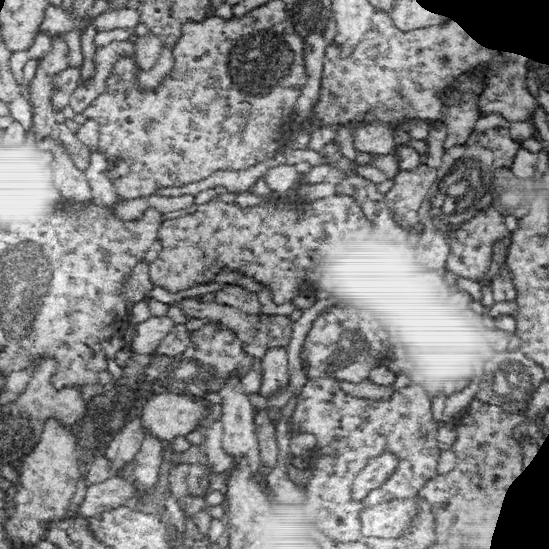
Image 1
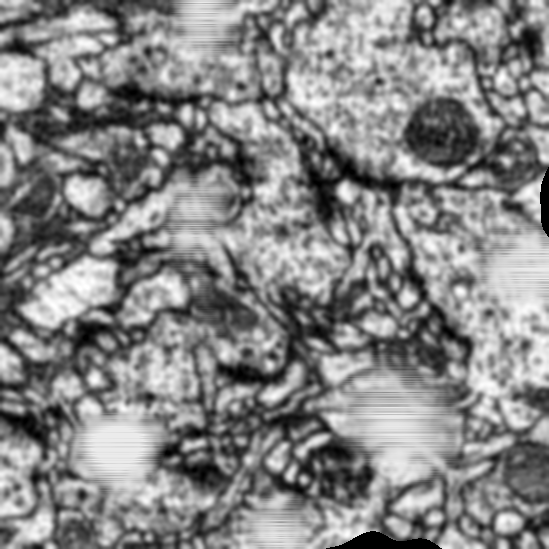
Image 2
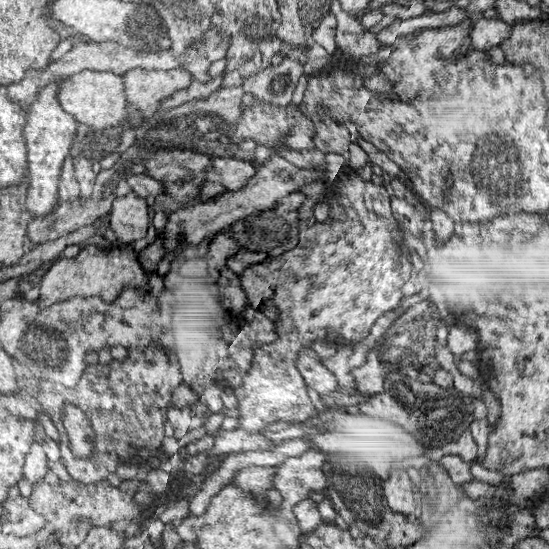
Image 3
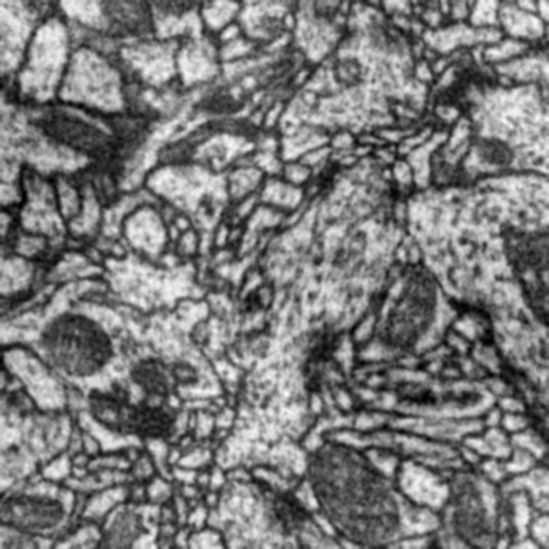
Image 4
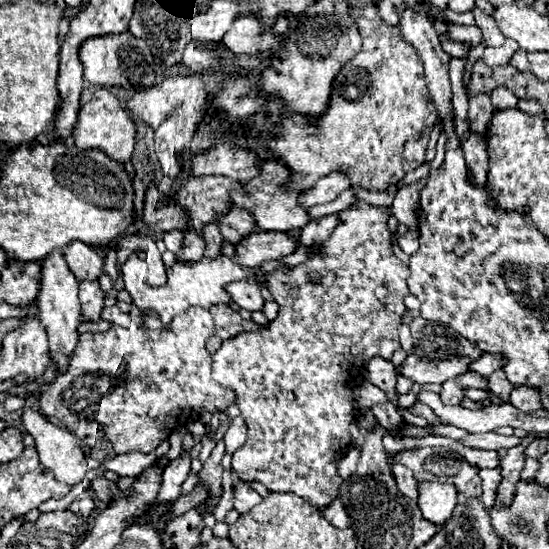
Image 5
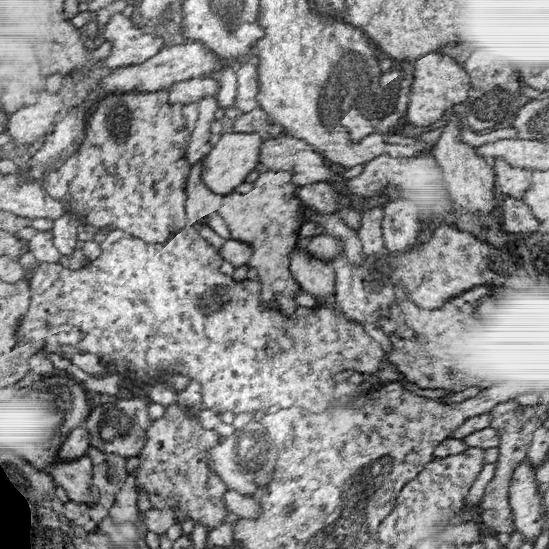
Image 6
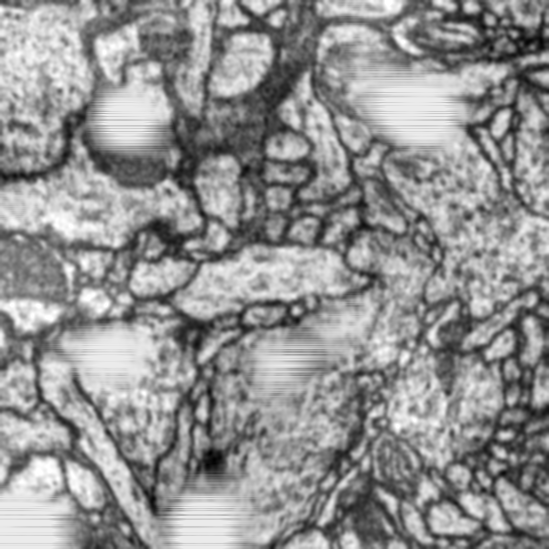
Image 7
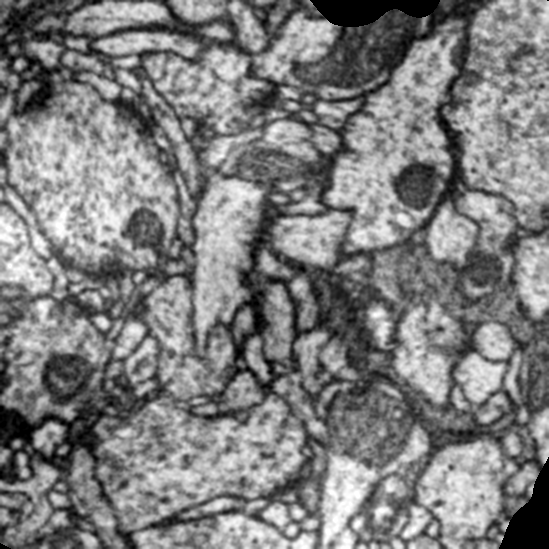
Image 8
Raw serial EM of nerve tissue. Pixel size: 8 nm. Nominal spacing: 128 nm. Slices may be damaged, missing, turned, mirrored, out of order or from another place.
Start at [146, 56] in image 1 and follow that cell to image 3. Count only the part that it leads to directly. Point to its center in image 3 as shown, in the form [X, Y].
[488, 34]

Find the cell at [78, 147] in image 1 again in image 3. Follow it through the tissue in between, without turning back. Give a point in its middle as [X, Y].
[350, 39]

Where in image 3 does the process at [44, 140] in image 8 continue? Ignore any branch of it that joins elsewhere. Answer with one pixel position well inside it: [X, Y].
[344, 271]

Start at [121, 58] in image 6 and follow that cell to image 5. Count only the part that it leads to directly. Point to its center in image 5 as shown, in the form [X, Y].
[25, 352]

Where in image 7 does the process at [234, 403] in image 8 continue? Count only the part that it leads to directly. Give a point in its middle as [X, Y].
[379, 211]

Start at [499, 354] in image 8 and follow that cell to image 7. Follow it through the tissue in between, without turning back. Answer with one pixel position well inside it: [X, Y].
[231, 16]

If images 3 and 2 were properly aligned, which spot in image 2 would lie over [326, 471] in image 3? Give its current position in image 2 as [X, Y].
[321, 455]

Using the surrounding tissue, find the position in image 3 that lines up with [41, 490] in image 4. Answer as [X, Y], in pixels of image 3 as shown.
[21, 495]

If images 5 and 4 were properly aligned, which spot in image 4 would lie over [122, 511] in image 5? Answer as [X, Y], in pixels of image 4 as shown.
[112, 492]

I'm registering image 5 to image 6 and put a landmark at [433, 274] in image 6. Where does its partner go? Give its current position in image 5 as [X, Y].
[313, 126]

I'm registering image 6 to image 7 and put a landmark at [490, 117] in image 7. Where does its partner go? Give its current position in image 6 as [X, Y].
[492, 434]

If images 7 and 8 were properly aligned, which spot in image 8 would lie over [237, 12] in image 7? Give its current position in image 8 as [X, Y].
[487, 338]

